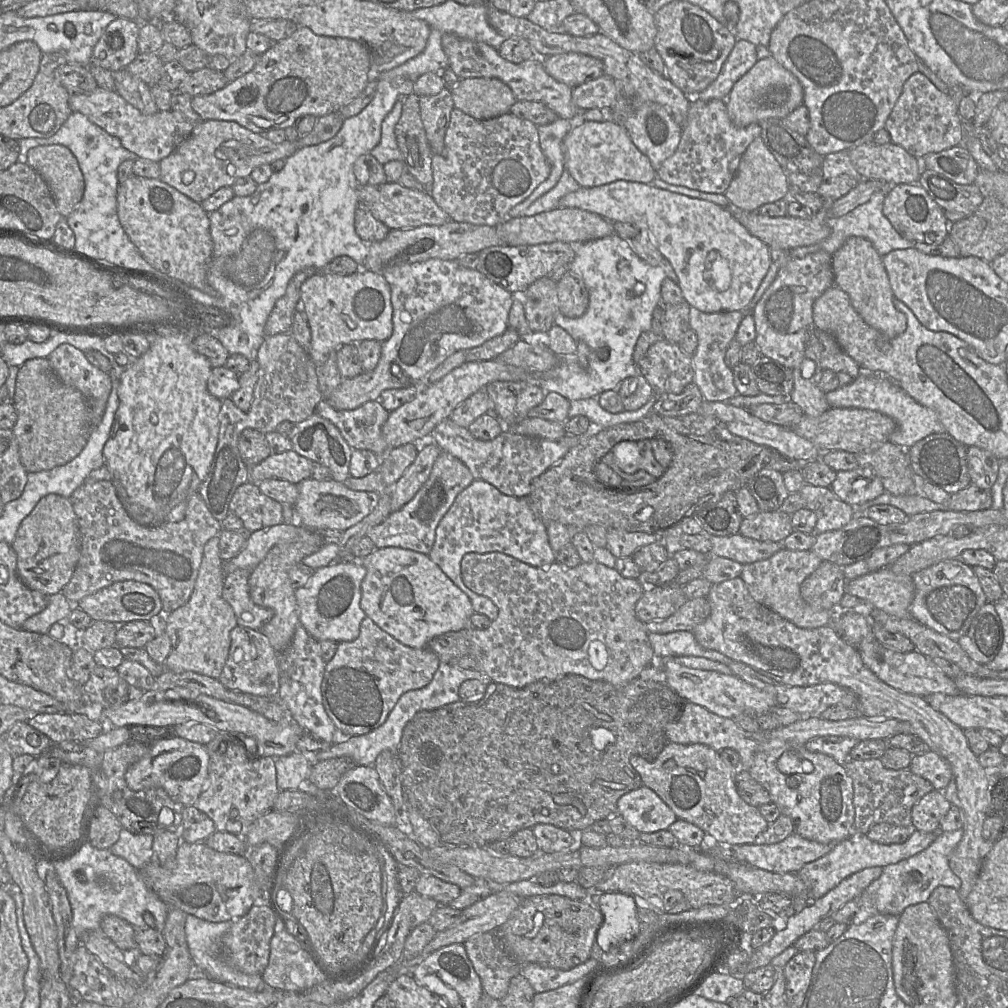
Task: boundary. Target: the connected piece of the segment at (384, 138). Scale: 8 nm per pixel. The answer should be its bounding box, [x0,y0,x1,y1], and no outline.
[370,95,406,165]

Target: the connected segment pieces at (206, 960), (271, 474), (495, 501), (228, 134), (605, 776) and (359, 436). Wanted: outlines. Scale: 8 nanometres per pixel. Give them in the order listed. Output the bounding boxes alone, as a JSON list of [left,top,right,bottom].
[[185,914,272,991],[249,449,312,484],[429,479,556,621],[159,120,296,203],[397,675,684,847],[314,399,390,457]]

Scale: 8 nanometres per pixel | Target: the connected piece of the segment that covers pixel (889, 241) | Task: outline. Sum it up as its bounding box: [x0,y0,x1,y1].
[817,192,915,257]

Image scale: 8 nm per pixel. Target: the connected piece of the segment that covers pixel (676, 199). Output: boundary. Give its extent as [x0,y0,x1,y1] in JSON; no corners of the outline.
[558,180,772,312]

